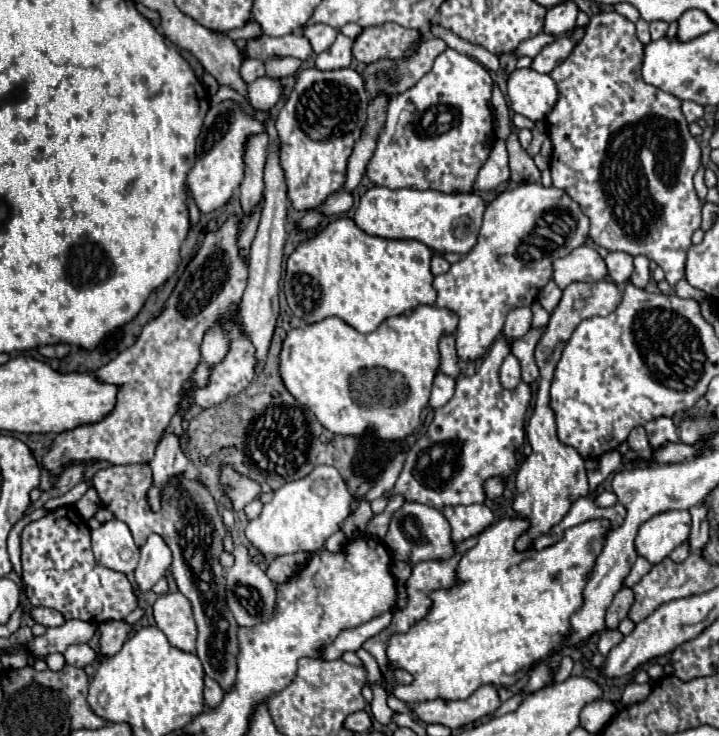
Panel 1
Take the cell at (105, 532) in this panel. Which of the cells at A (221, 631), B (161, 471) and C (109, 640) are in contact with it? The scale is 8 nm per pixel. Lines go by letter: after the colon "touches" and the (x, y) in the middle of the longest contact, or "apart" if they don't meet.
A: touches (129, 531)
B: apart
C: apart

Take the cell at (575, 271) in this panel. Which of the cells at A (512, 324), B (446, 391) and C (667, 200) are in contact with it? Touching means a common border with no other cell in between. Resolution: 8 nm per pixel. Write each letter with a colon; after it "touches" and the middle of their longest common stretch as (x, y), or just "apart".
A: apart
B: apart
C: touches (593, 244)

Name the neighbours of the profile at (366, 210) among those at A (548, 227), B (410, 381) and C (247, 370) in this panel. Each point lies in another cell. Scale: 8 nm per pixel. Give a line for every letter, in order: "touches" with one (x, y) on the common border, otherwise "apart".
A: touches (478, 229)
B: apart
C: apart

